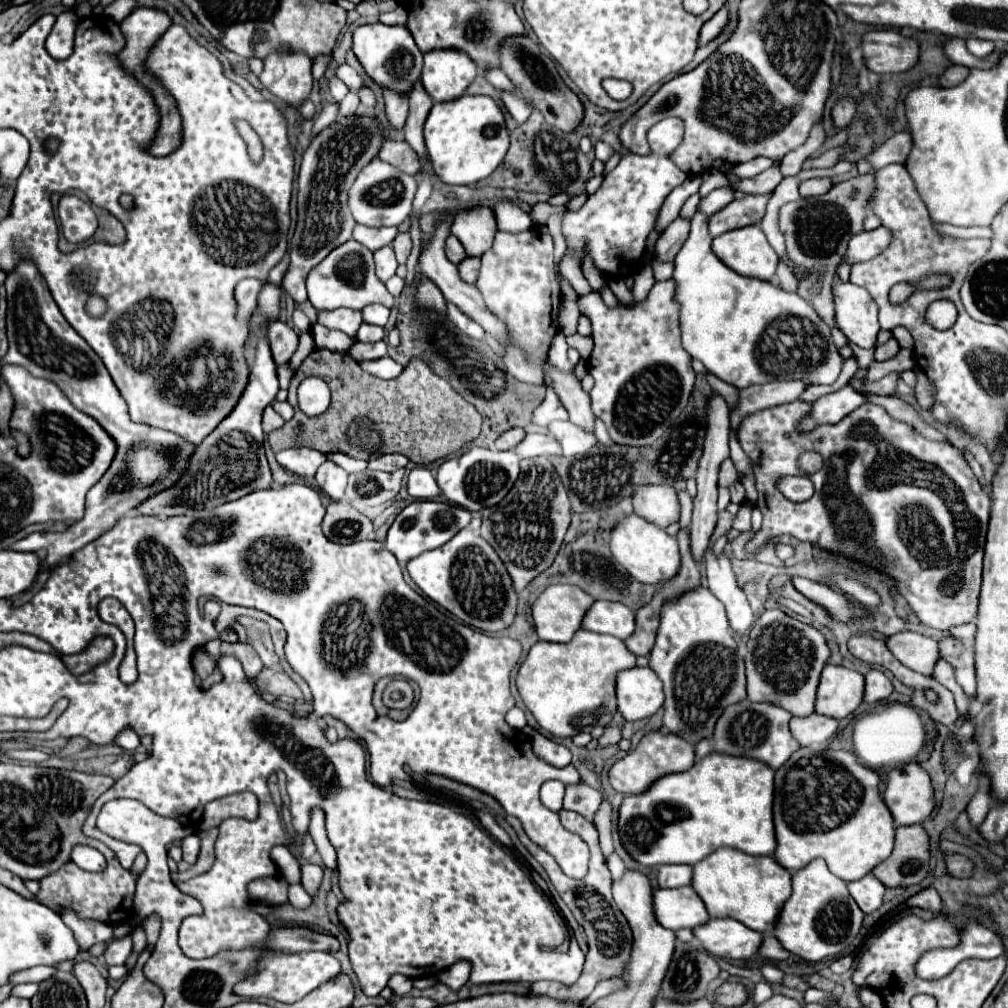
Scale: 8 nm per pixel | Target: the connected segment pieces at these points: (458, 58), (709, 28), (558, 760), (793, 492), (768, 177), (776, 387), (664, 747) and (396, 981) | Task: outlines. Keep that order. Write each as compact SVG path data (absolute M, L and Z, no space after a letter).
M436 50L424 54L422 86L434 102L460 98L476 74L478 70L474 62L458 50Z
M724 6L708 22L704 22L704 26L700 30L698 44L700 46L706 46L708 42L712 42L716 36L720 36L724 32L724 28L728 26L728 22L730 22L730 12L728 12L728 6Z
M524 726L522 732L526 732L530 738L532 738L532 750L538 758L542 758L544 762L552 764L552 766L566 766L570 764L570 750L566 746L560 746L560 744L554 744L552 740L544 738L542 734L538 734L534 728L530 726Z
M784 476L778 480L776 486L786 498L798 502L798 476Z
M772 166L772 168L764 170L762 174L748 178L748 180L730 178L732 186L736 186L738 190L748 192L748 194L772 194L774 188L780 184L780 180L782 180L782 174L780 174L778 166Z
M772 380L766 384L758 384L758 386L740 390L740 406L738 406L736 414L730 416L732 428L738 428L744 414L752 414L756 410L772 408L772 406L786 404L786 402L800 398L800 394L808 386L810 384L806 380Z
M664 730L646 732L634 750L630 750L624 758L620 758L618 762L612 764L612 768L608 770L608 780L610 780L610 786L616 792L640 794L656 778L660 778L664 774L670 774L670 772L684 772L684 770L688 770L694 764L694 758L696 758L694 744L686 742L682 736L664 732Z
M396 974L396 976L390 978L388 986L392 988L392 992L394 992L396 996L406 996L406 994L412 990L412 980L406 978L406 976L402 976L402 974Z

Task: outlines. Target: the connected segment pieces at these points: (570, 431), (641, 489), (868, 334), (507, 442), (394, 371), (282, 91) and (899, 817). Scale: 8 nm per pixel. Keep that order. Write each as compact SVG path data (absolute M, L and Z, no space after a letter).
M552 422L548 426L548 430L558 440L558 444L562 446L562 454L564 456L584 454L586 450L590 450L596 444L596 436L594 434L588 434L588 432L580 430L572 422Z
M640 484L634 490L632 504L636 514L656 522L660 528L666 528L680 518L680 502L676 490L670 486Z
M838 282L832 286L836 328L856 346L874 348L878 326L878 308L868 290L852 282Z
M510 428L498 436L494 446L498 450L510 450L516 446L516 442L520 442L520 438L524 438L524 430L522 428Z
M384 356L384 358L378 358L378 360L364 360L364 362L360 362L360 366L368 374L384 378L384 380L396 378L402 372L402 364L394 362L390 356Z
M270 54L260 74L262 86L282 102L300 108L312 92L312 62L304 54Z
M910 762L888 772L884 802L896 826L924 822L934 808L932 796L934 790L930 786L930 776L920 768L920 764Z

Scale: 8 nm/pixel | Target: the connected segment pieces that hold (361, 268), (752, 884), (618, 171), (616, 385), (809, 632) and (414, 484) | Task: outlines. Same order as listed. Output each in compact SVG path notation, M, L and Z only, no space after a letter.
M348 240L334 248L318 266L308 272L306 278L308 300L316 310L334 310L334 308L364 308L368 304L382 304L394 308L396 300L386 290L386 286L374 274L372 252L366 246L360 246L356 240Z
M720 848L692 866L692 888L702 898L710 918L734 918L744 926L768 934L778 922L784 902L792 894L790 872L772 856L750 856L732 848Z
M664 118L652 126L652 152L646 156L626 154L618 166L604 178L596 194L588 196L586 204L578 212L566 212L562 230L568 248L578 252L584 260L584 248L590 250L594 264L608 276L626 276L636 272L648 234L654 228L656 214L664 198L682 184L688 176L672 162L672 152L680 146L684 124L680 118Z
M672 280L656 282L648 298L632 306L618 302L618 306L610 308L598 292L592 292L578 300L578 308L592 320L594 350L588 360L596 382L590 394L592 412L606 424L616 444L648 446L656 442L684 410L696 382L692 358L680 344Z
M766 610L756 618L746 652L746 678L748 678L748 698L752 702L772 702L792 716L808 716L814 712L816 686L820 680L820 672L830 658L830 650L826 646L824 636L790 616L782 610Z
M416 466L410 474L408 474L408 494L416 500L430 500L434 496L440 494L438 482L432 476L432 472L424 466Z

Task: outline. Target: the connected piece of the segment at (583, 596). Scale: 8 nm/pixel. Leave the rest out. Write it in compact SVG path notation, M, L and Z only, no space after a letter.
M548 586L532 604L538 638L550 642L570 642L592 602L594 598L578 586Z

